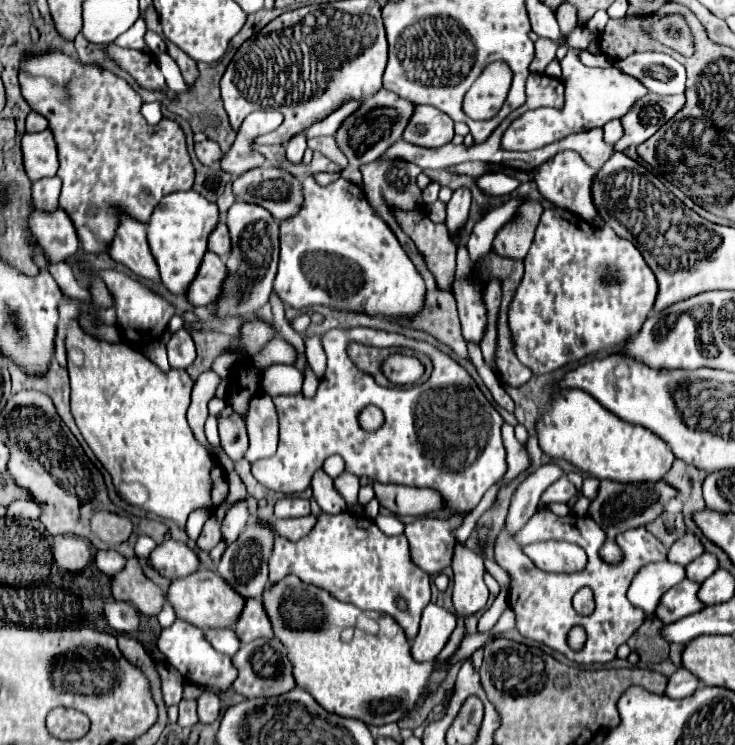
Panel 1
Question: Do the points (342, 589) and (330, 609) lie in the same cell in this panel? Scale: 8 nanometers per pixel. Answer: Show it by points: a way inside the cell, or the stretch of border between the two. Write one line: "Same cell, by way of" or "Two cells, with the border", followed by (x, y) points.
Two cells, with the border (286, 577), (294, 575), (304, 584), (323, 588), (336, 600), (353, 604), (360, 610), (383, 612), (385, 615), (391, 615)

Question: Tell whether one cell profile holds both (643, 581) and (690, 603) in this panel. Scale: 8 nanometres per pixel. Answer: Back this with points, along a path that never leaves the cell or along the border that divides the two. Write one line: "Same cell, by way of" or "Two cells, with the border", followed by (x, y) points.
Two cells, with the border (656, 615), (661, 597), (670, 588), (687, 579)

